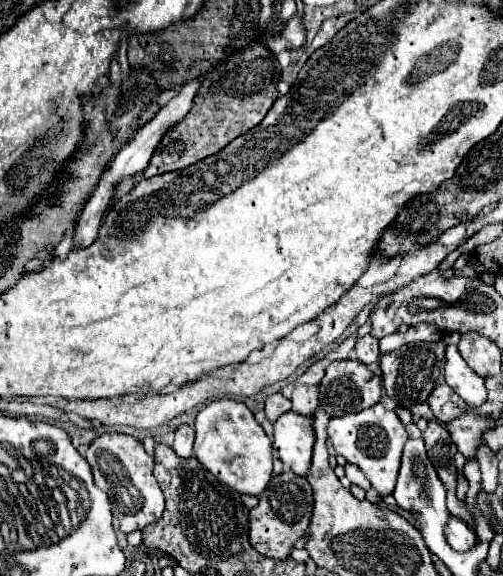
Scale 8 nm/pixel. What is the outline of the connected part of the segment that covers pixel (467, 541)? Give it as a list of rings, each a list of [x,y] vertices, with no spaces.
[[[458,517],[450,519],[446,527],[446,537],[455,550],[469,550],[476,545],[476,533],[468,525],[464,525]]]

